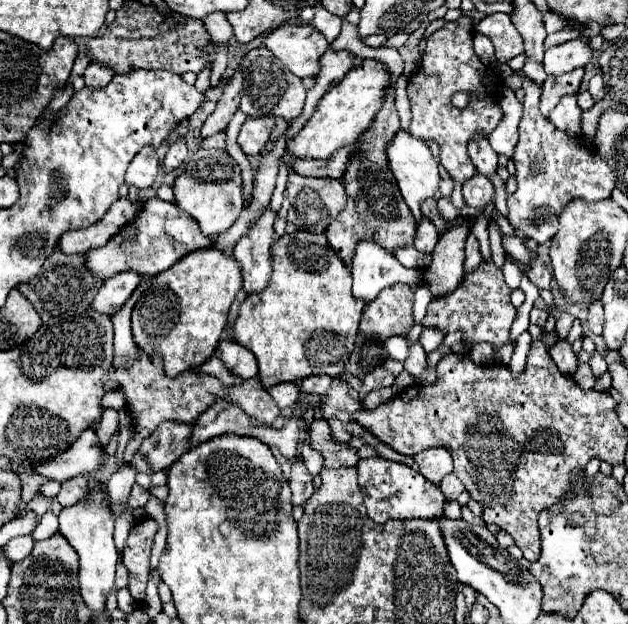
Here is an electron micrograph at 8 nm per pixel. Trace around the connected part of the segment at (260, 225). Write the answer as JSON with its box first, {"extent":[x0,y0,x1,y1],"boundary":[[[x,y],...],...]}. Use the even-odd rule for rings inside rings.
{"extent":[233,206,275,296],"boundary":[[[271,206],[253,222],[249,232],[239,238],[233,248],[235,260],[243,268],[243,290],[245,296],[257,294],[271,282],[271,246],[273,246],[273,222],[275,212]]]}

